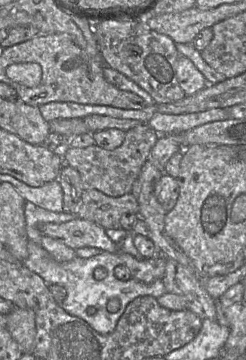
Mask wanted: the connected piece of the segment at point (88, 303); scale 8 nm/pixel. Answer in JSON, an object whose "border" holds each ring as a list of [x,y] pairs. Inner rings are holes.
{"border":[[[101,251],[99,255],[91,258],[80,258],[76,256],[69,262],[72,264],[70,281],[64,288],[67,290],[67,296],[61,303],[61,308],[68,314],[81,318],[88,323],[95,331],[102,335],[111,334],[121,315],[124,313],[127,305],[137,297],[152,296],[158,298],[166,293],[166,288],[162,280],[156,280],[150,284],[145,284],[134,278],[128,281],[121,281],[114,275],[115,267],[123,265],[120,254]],[[97,267],[106,269],[107,276],[103,280],[96,280],[93,272]],[[117,298],[120,302],[119,310],[110,313],[107,310],[107,303],[110,299]]]}

